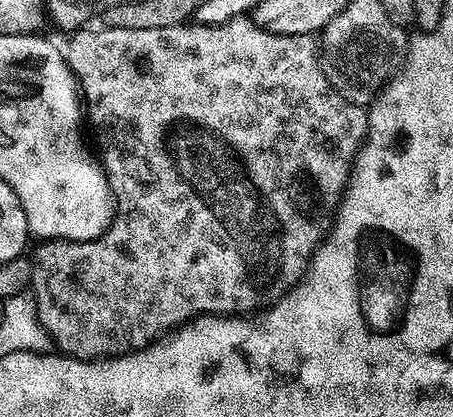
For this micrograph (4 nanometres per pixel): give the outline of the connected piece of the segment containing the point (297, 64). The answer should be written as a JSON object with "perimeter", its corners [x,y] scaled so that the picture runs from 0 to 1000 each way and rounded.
{"perimeter":[[[528,38],[503,48],[483,62],[450,62],[444,58],[404,58],[397,62],[373,62],[371,67],[247,67],[234,62],[225,72],[199,72],[201,67],[174,67],[152,84],[155,103],[141,110],[146,151],[155,156],[155,170],[172,194],[179,242],[185,247],[185,283],[208,309],[208,331],[216,338],[214,376],[221,381],[221,400],[234,417],[234,429],[252,463],[252,525],[227,561],[192,580],[155,580],[148,571],[108,571],[86,578],[86,590],[71,607],[66,643],[64,693],[79,719],[84,763],[93,784],[110,803],[110,818],[135,847],[183,863],[214,863],[221,859],[249,859],[265,849],[285,849],[289,839],[316,839],[331,823],[349,818],[351,811],[369,803],[395,782],[408,782],[428,763],[448,758],[552,758],[563,748],[576,748],[605,727],[616,724],[647,686],[658,683],[675,657],[675,643],[684,635],[684,616],[695,609],[704,590],[720,578],[720,564],[728,559],[728,544],[737,540],[737,516],[746,487],[764,453],[764,439],[773,432],[773,400],[781,393],[781,379],[799,357],[808,338],[808,276],[810,266],[781,245],[770,245],[757,225],[737,209],[715,182],[706,146],[706,110],[682,82],[656,82],[631,86],[627,82],[603,82],[561,55],[558,41]]]}

